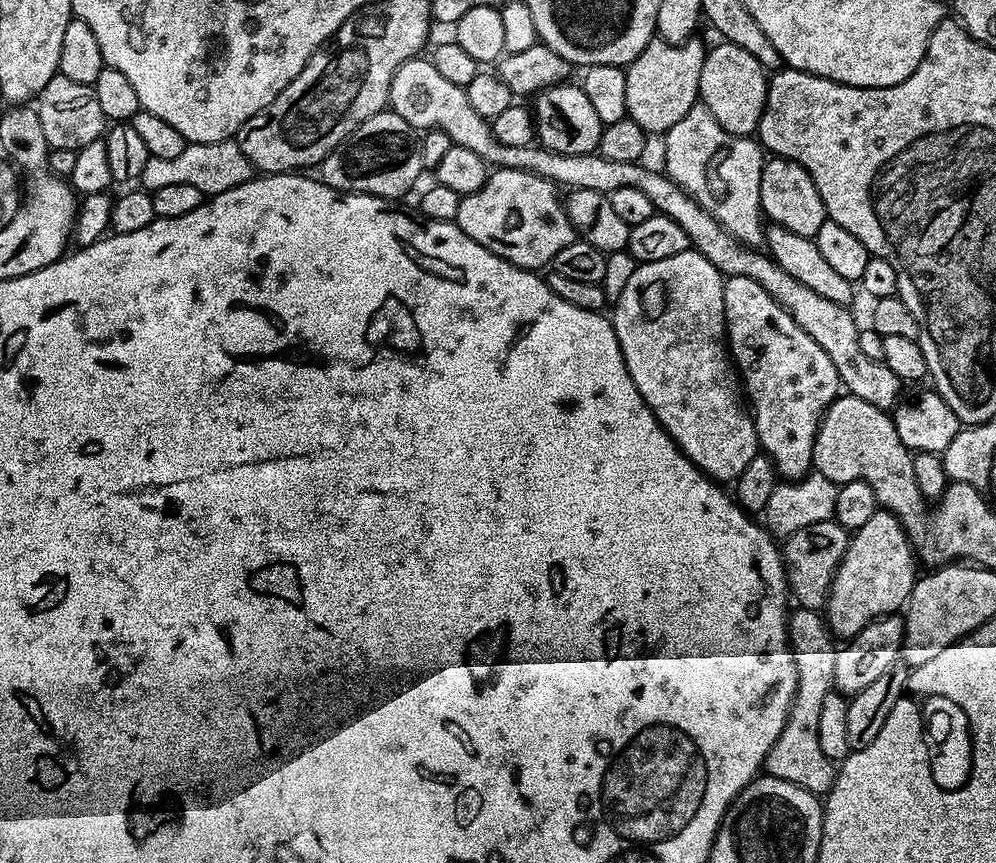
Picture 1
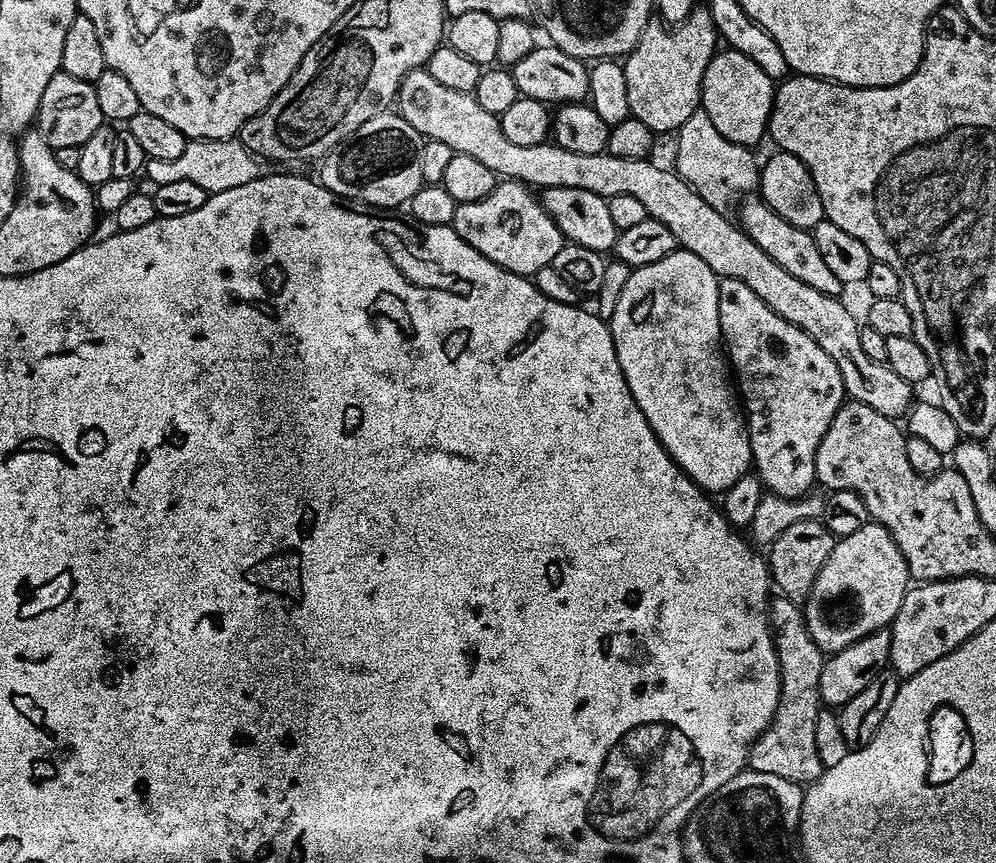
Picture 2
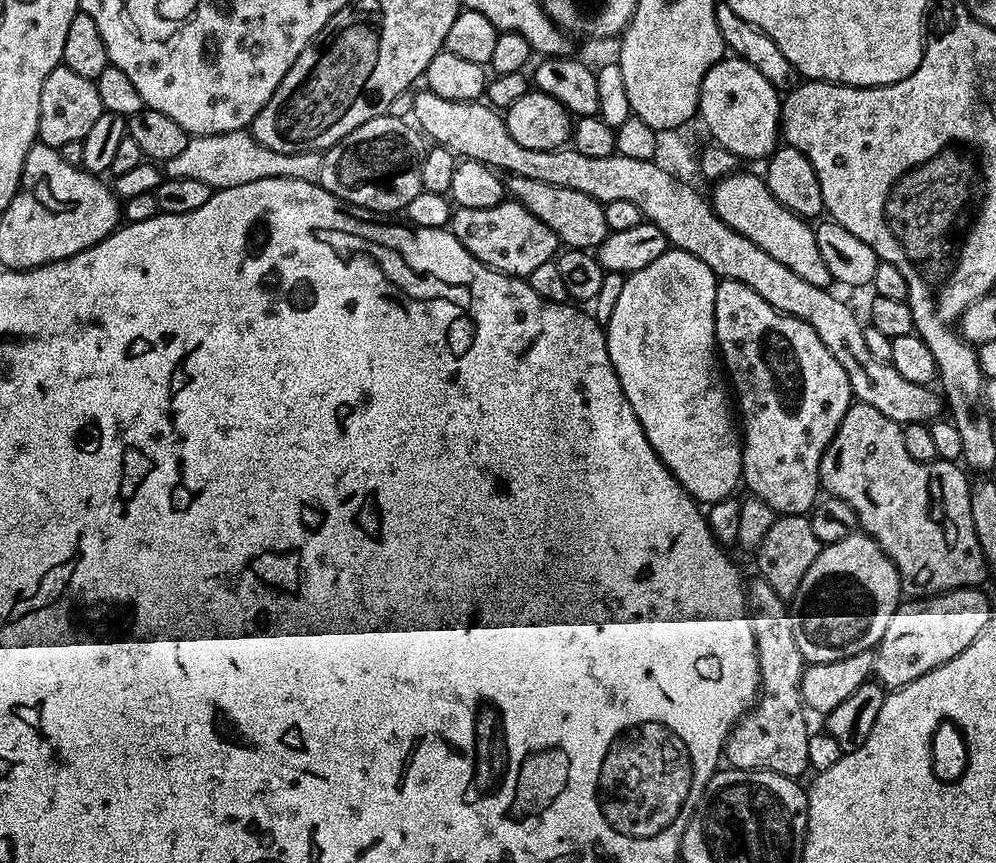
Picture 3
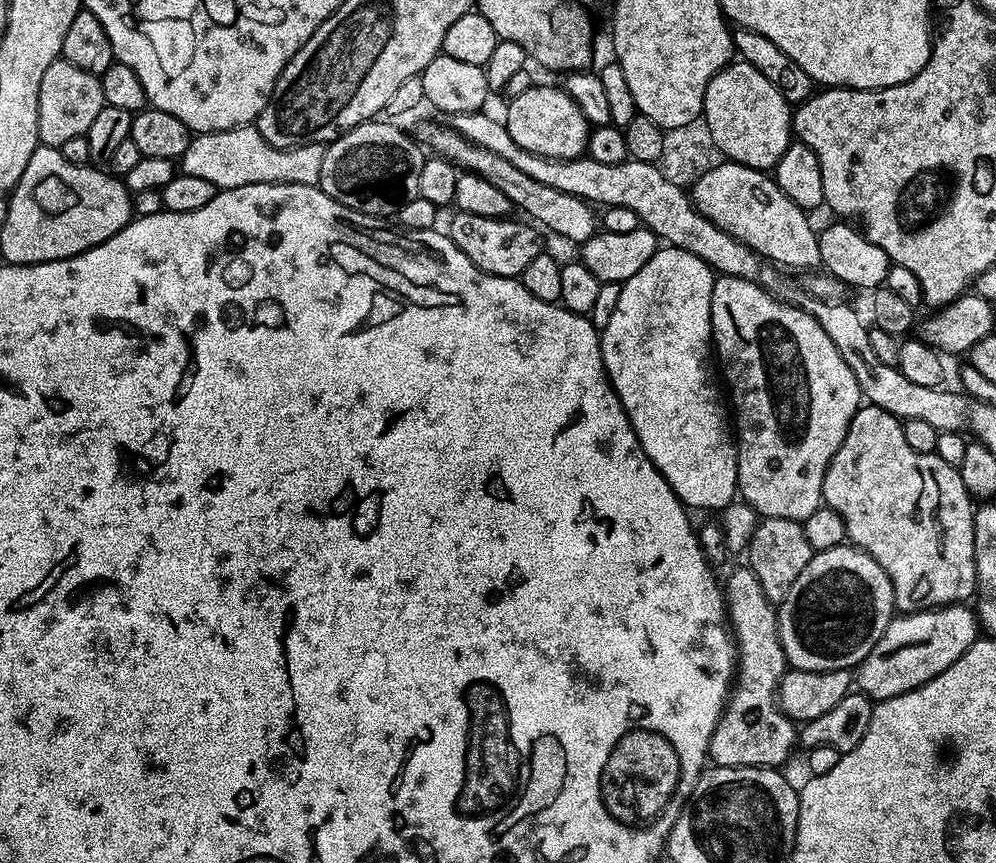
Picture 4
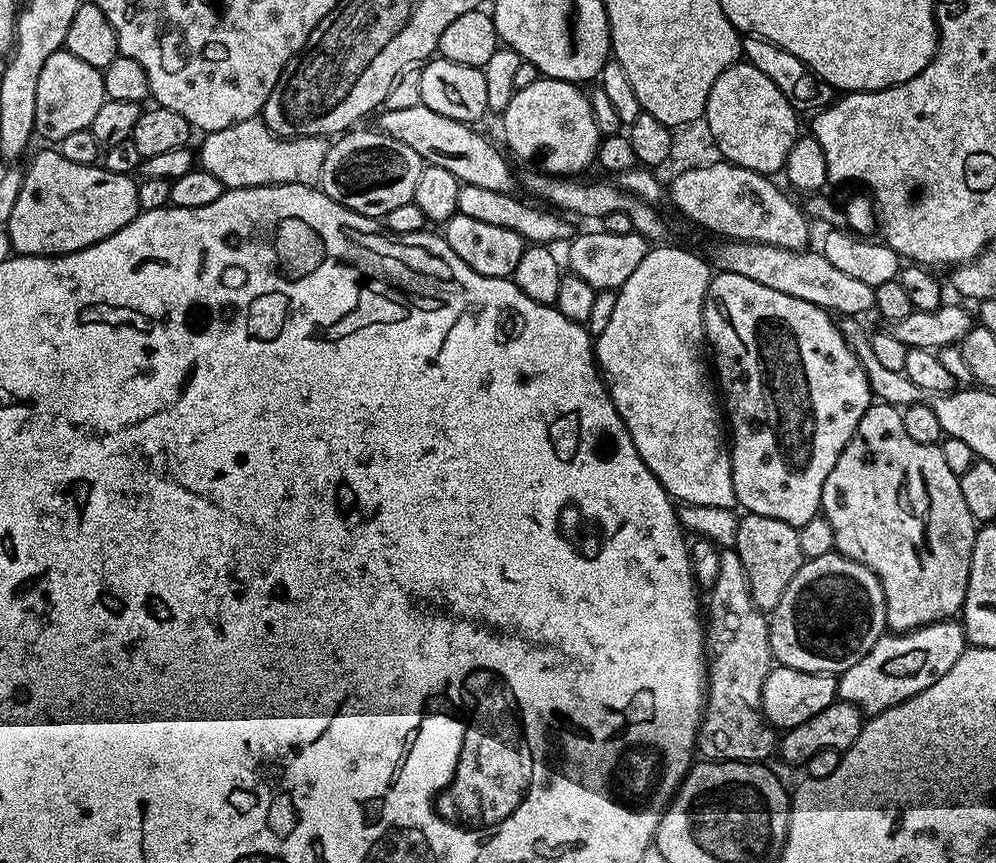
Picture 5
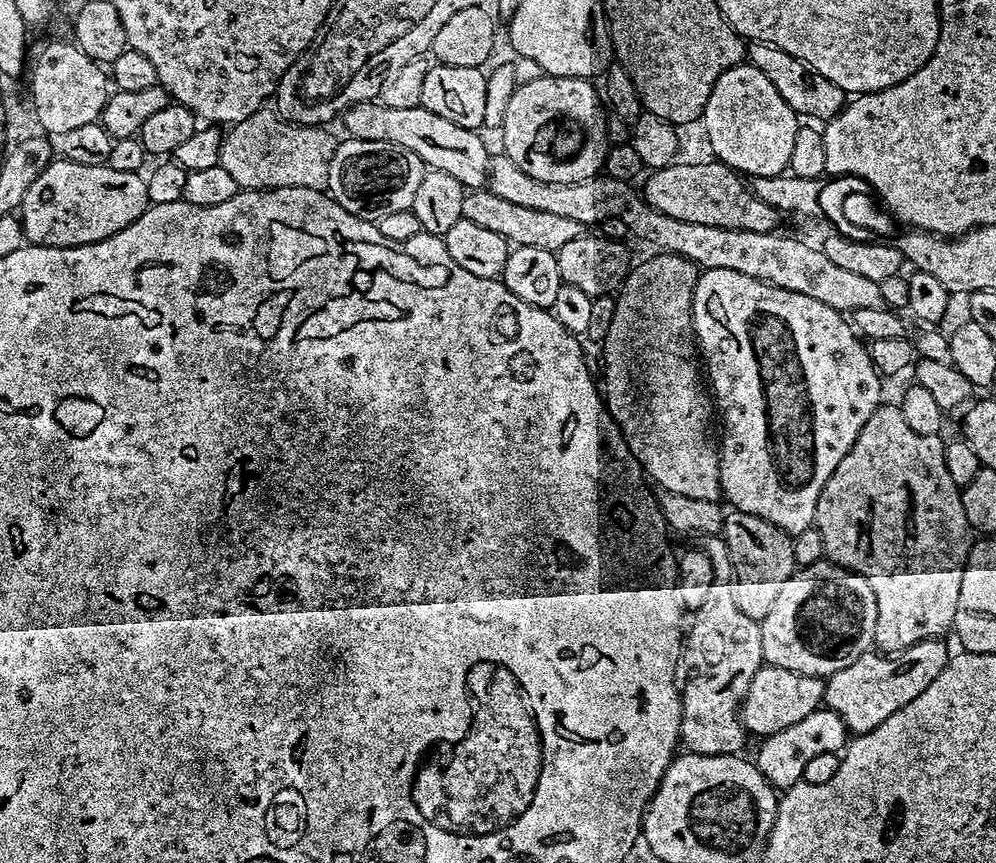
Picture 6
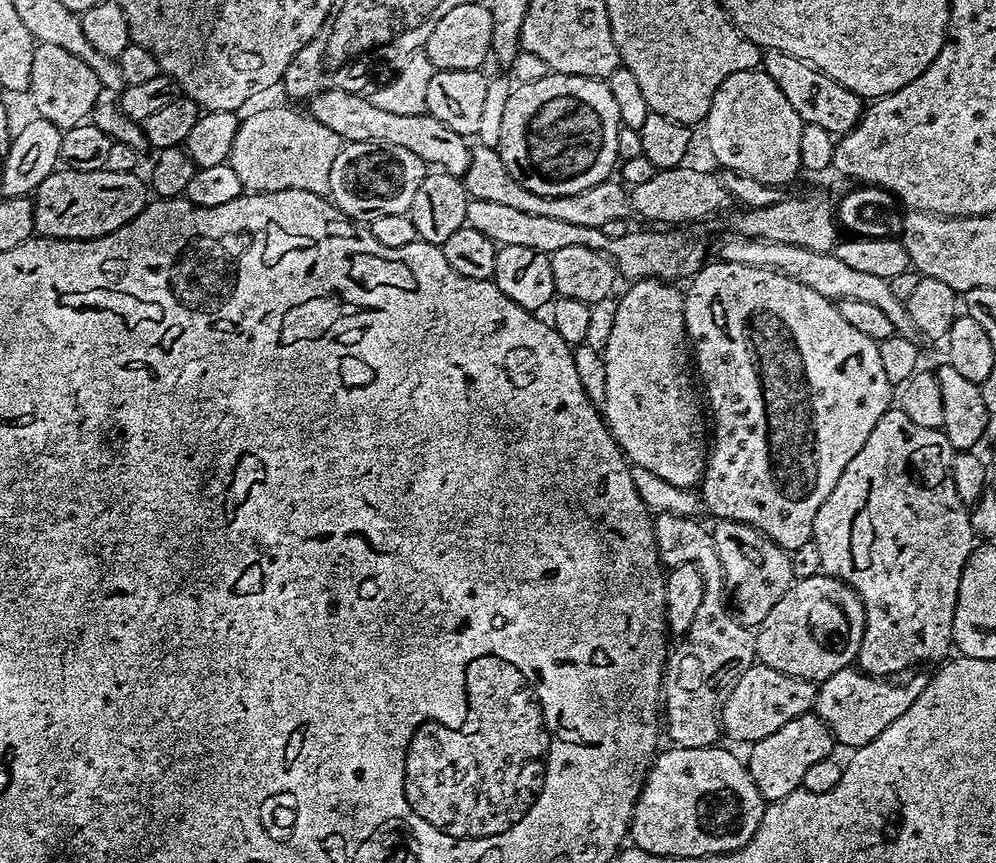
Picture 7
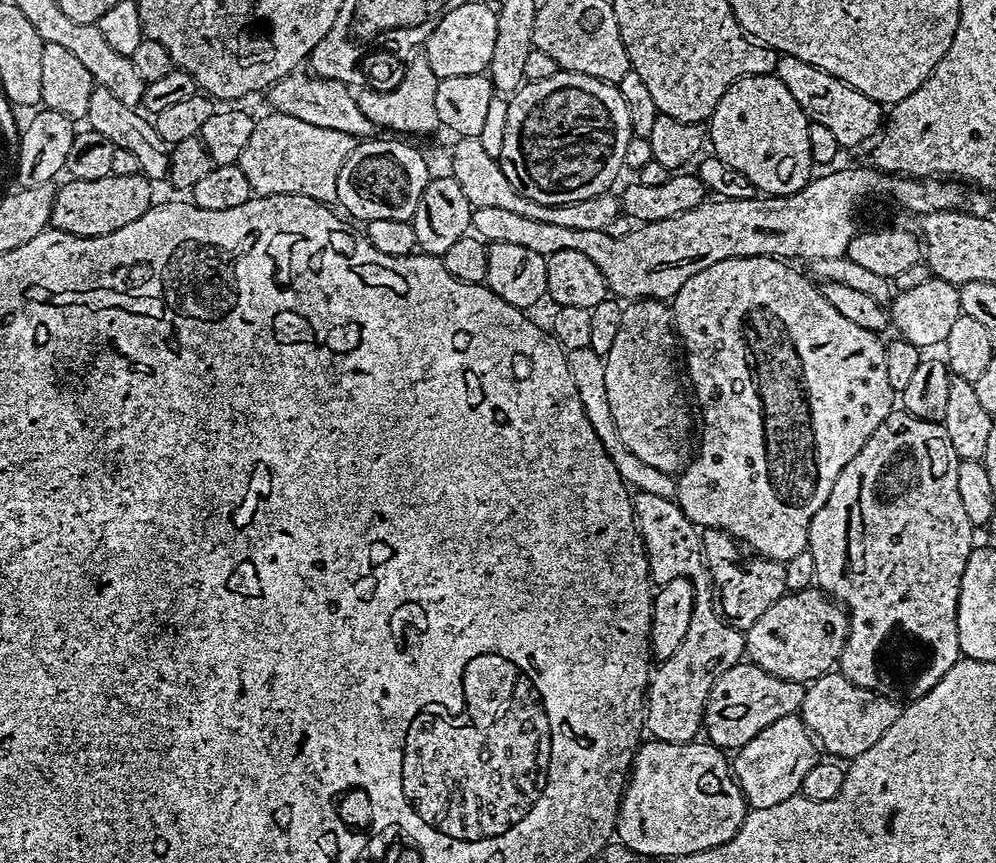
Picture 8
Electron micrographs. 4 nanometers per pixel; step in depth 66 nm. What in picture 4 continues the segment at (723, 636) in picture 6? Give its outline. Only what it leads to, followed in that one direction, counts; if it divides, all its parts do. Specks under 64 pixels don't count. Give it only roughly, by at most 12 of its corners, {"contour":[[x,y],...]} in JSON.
{"contour":[[747,566],[726,580],[738,653],[710,738],[718,768],[774,768],[798,744],[780,711],[777,605]]}

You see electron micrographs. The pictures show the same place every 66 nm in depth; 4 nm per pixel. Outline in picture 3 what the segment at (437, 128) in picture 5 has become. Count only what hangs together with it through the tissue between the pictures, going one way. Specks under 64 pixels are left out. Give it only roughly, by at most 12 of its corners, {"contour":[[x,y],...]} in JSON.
{"contour":[[508,176],[506,188],[561,245],[595,250],[608,236],[599,200]]}

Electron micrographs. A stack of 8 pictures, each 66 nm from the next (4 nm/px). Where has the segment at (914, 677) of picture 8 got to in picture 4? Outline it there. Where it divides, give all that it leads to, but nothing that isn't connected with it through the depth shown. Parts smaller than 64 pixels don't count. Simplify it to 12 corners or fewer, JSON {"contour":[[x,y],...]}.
{"contour":[[873,404],[824,475],[901,613],[975,597],[974,501]]}

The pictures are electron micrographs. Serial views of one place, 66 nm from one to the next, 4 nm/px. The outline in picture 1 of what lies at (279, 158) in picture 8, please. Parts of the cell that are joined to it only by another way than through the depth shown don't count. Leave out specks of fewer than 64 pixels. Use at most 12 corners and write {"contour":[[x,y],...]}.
{"contour":[[235,139],[149,156],[151,193],[186,182],[211,198],[253,179]]}

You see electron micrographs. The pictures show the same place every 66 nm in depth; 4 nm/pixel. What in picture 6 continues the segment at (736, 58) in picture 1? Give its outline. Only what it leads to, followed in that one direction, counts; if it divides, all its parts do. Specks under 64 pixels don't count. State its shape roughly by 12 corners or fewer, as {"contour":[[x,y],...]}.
{"contour":[[751,62],[710,90],[719,163],[783,176],[801,121]]}

